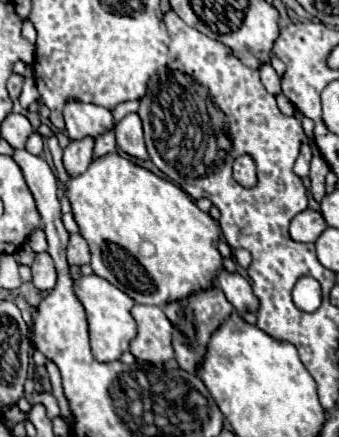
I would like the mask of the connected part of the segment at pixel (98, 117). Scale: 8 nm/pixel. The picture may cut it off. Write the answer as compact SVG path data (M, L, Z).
M82 100L66 102L62 114L66 122L66 132L72 140L80 140L84 136L96 138L102 132L114 128L114 118L110 110L96 104L86 104Z

